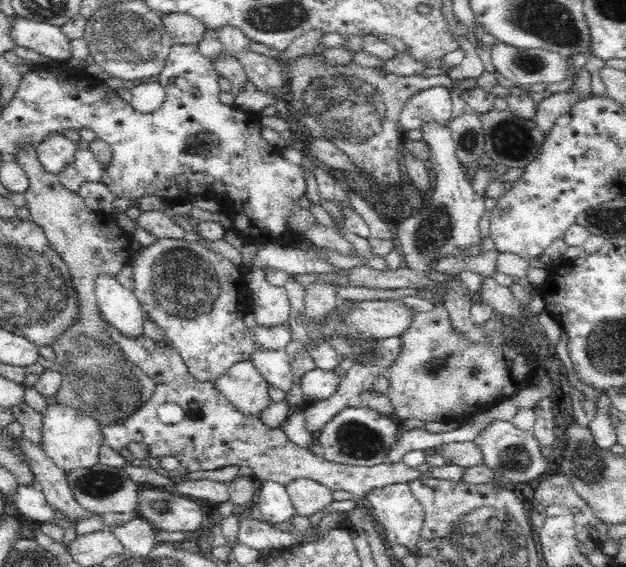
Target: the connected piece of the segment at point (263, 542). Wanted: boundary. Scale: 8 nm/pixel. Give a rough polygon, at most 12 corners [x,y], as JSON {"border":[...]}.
{"border":[[245,514],[237,540],[255,550],[286,549],[299,543],[298,533],[275,529]]}

